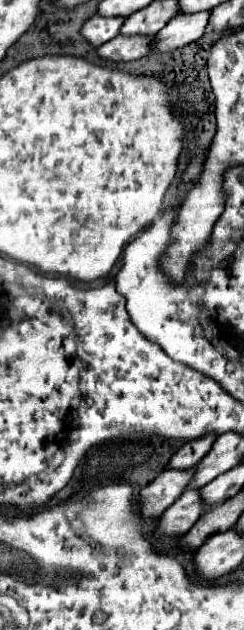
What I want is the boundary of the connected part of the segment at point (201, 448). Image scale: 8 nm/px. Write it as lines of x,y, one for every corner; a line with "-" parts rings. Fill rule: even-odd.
208,433
208,437
204,437
204,441
188,441
188,443
184,443
174,453
168,467
170,469
192,469
192,467
196,467
206,457
206,453
212,449
214,441
216,441
216,437
212,437
212,433

